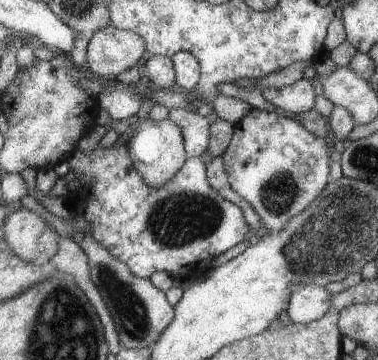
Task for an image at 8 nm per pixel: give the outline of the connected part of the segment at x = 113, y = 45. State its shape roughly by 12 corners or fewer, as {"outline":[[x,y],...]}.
{"outline":[[110,25],[89,41],[87,66],[117,75],[146,57],[137,33]]}

